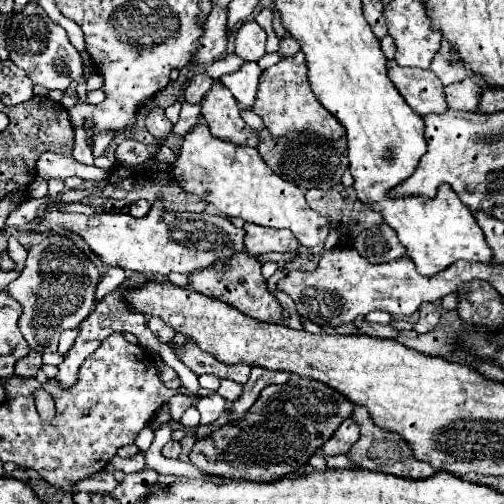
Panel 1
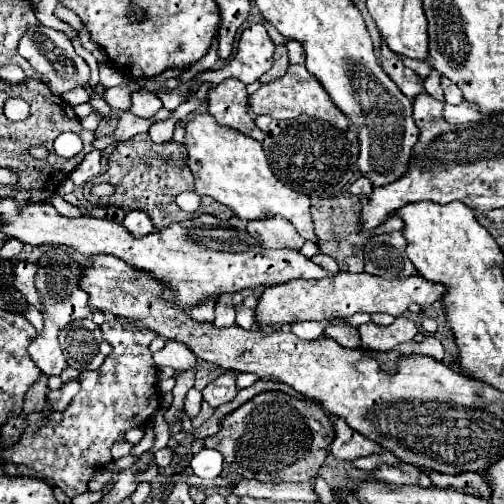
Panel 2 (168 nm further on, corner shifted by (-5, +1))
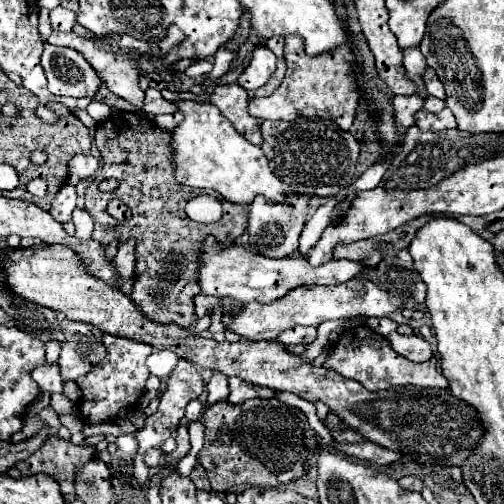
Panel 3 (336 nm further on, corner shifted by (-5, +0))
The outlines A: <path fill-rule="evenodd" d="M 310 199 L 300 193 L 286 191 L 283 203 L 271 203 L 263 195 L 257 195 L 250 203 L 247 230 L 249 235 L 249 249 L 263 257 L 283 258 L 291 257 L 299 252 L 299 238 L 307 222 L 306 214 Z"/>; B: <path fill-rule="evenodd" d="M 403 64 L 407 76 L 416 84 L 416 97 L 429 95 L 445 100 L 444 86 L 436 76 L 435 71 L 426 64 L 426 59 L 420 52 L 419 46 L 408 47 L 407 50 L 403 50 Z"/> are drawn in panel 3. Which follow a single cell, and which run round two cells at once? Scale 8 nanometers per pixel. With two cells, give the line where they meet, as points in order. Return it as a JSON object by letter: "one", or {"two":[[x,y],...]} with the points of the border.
{"A":"one","B":{"two":[[427,66],[422,73],[423,87],[427,94]]}}

